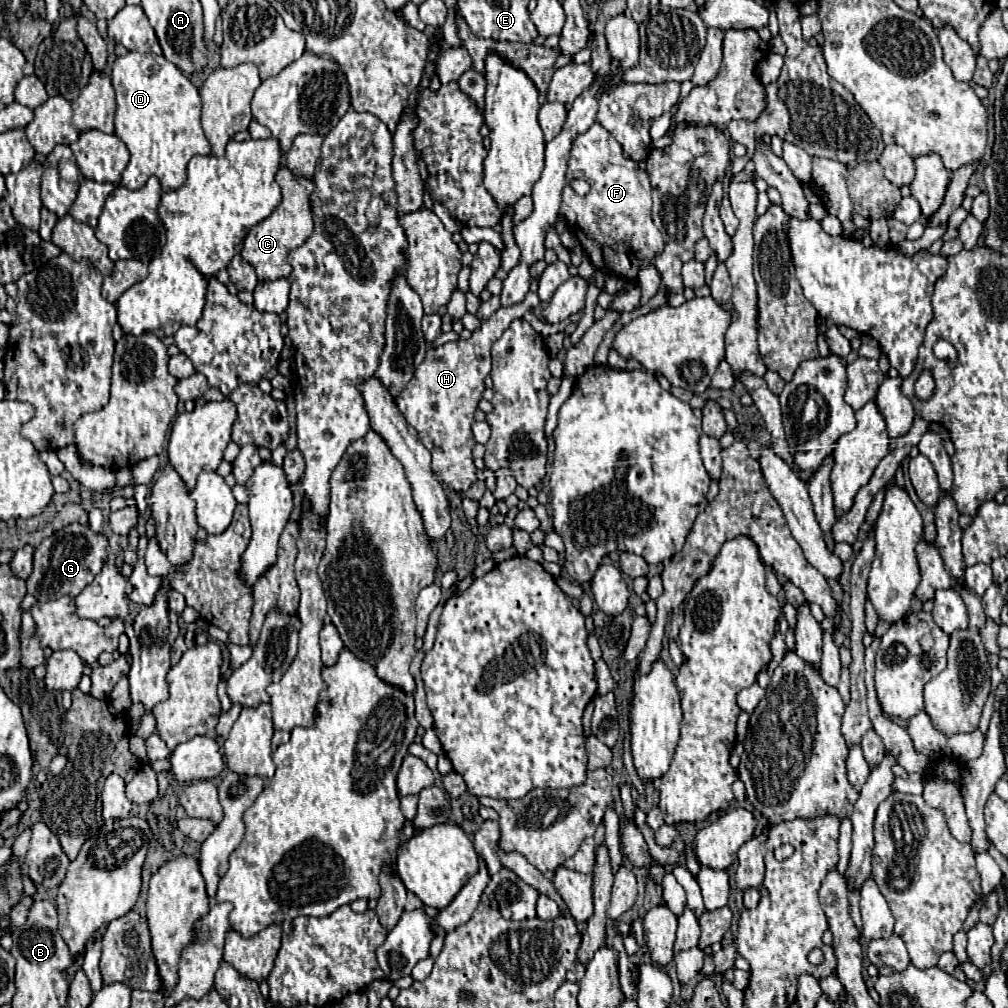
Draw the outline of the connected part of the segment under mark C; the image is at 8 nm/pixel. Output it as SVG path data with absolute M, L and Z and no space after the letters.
M281 167L277 171L275 181L281 187L283 201L267 219L257 223L247 233L245 243L243 243L243 251L241 251L241 257L255 267L255 273L261 281L289 277L289 273L291 273L291 265L287 261L289 251L295 249L295 247L301 247L309 239L309 235L313 233L313 213L311 213L309 195L313 193L315 183L307 177L291 173L287 167Z

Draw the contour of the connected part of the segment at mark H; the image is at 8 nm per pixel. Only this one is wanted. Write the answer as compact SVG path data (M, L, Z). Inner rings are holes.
M529 291L529 295L521 303L513 307L499 307L477 331L473 331L471 339L457 339L441 347L429 349L425 361L415 369L413 379L405 385L405 389L395 401L405 421L417 431L421 443L431 451L431 469L437 479L447 483L457 493L465 493L471 483L477 481L477 469L471 455L471 449L475 445L475 439L471 435L471 423L485 389L483 381L491 371L491 345L503 335L511 321L521 319L539 303L541 301L537 297L537 291Z

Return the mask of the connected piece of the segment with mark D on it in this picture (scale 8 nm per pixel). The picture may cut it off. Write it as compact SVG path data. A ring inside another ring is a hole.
M137 51L117 57L111 79L117 93L115 135L131 153L121 185L141 189L155 175L163 191L179 189L185 183L189 159L211 153L211 145L201 129L201 95L197 87L163 55Z

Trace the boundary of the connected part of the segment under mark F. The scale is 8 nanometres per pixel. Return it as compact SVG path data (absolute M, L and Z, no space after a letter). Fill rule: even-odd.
M595 121L585 133L573 137L565 177L567 185L561 195L559 215L565 219L567 229L577 237L597 271L637 283L639 271L649 267L651 259L661 255L665 245L651 219L651 185L647 171L639 169L637 161L623 157L619 141ZM573 179L587 181L591 185L589 193L583 197L577 195L569 185Z

